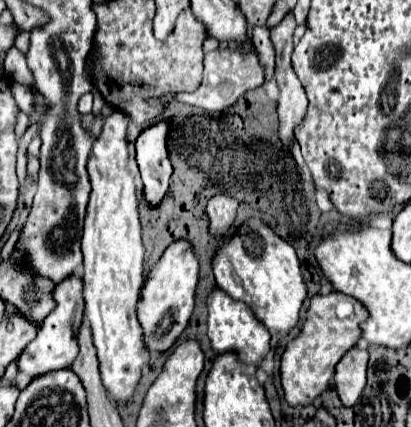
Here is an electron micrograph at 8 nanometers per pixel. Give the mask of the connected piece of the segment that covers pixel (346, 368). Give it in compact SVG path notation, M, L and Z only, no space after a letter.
M357 346L351 348L345 358L337 364L335 370L335 388L339 400L345 408L353 408L365 388L365 372L367 372L367 350L359 350Z

